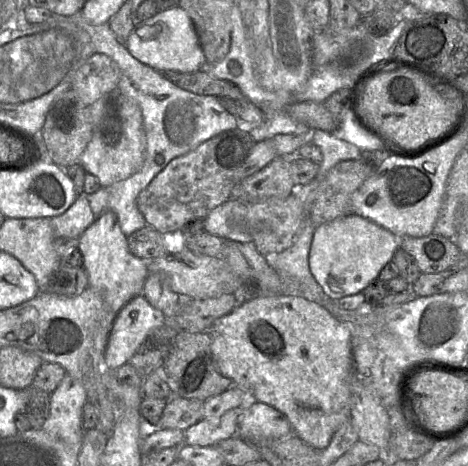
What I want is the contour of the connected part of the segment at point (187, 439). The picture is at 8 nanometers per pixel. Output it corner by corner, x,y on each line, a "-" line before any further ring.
247,404
233,408
220,417
202,418
184,432
184,444
188,446
214,446
221,440
236,436
238,417

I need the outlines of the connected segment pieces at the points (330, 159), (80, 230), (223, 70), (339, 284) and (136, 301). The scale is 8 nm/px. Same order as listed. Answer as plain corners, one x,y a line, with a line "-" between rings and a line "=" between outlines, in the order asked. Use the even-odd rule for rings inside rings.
320,129
310,130
312,130
311,142
319,147
323,155
316,176
318,181
321,182
328,171
341,161
362,160
362,151
355,145
337,137
335,133
325,132
=
82,193
65,213
51,218
50,224
55,238
73,238
79,241
95,220
87,195
=
236,4
231,8
230,22
231,44
228,53
217,63
205,62
200,70
212,78
231,82
258,108
261,103
276,101
277,96
262,87
254,75
251,40
242,13
=
351,214
326,222
314,231
308,263
310,272
321,287
323,293
331,300
360,293
373,280
379,277
382,268
392,261
394,253
400,248
400,238
376,223
=
139,295
129,301
117,314
104,353
103,367
116,370
129,362
153,332
166,325
162,311
154,308
148,300

